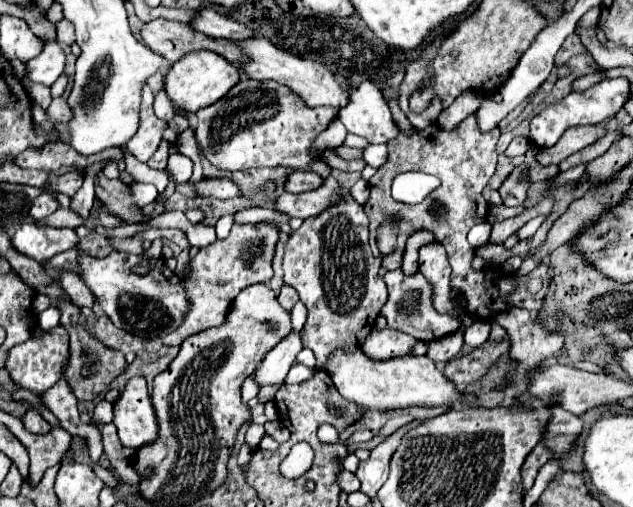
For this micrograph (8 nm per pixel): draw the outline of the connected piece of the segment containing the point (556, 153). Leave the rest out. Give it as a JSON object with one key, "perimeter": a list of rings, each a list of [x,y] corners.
{"perimeter":[[[596,124],[596,126],[574,126],[564,132],[564,136],[550,148],[542,148],[536,156],[542,166],[550,164],[560,164],[564,158],[570,154],[594,144],[606,134],[606,124]]]}

